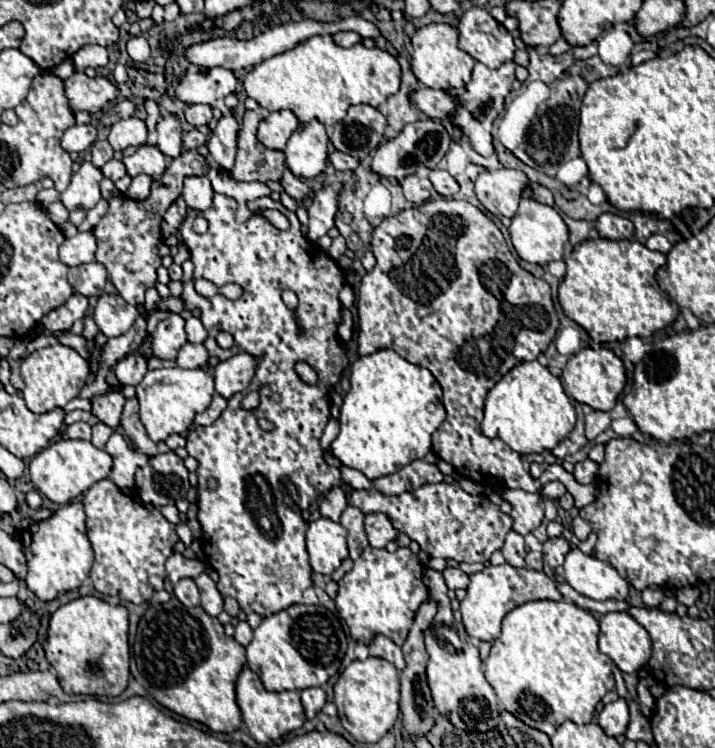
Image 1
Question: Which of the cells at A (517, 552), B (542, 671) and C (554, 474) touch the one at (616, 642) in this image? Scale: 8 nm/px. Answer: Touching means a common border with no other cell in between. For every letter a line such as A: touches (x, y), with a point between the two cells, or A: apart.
A: apart
B: touches (597, 644)
C: apart

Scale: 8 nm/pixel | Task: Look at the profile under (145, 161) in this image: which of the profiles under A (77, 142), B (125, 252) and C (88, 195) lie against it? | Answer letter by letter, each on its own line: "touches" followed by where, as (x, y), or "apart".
A: apart
B: touches (163, 172)
C: apart

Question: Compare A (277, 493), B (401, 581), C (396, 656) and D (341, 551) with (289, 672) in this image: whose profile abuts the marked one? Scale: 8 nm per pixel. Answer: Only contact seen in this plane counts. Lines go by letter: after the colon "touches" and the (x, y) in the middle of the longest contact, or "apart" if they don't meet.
A: touches (281, 610)
B: touches (341, 619)
C: apart
D: apart

